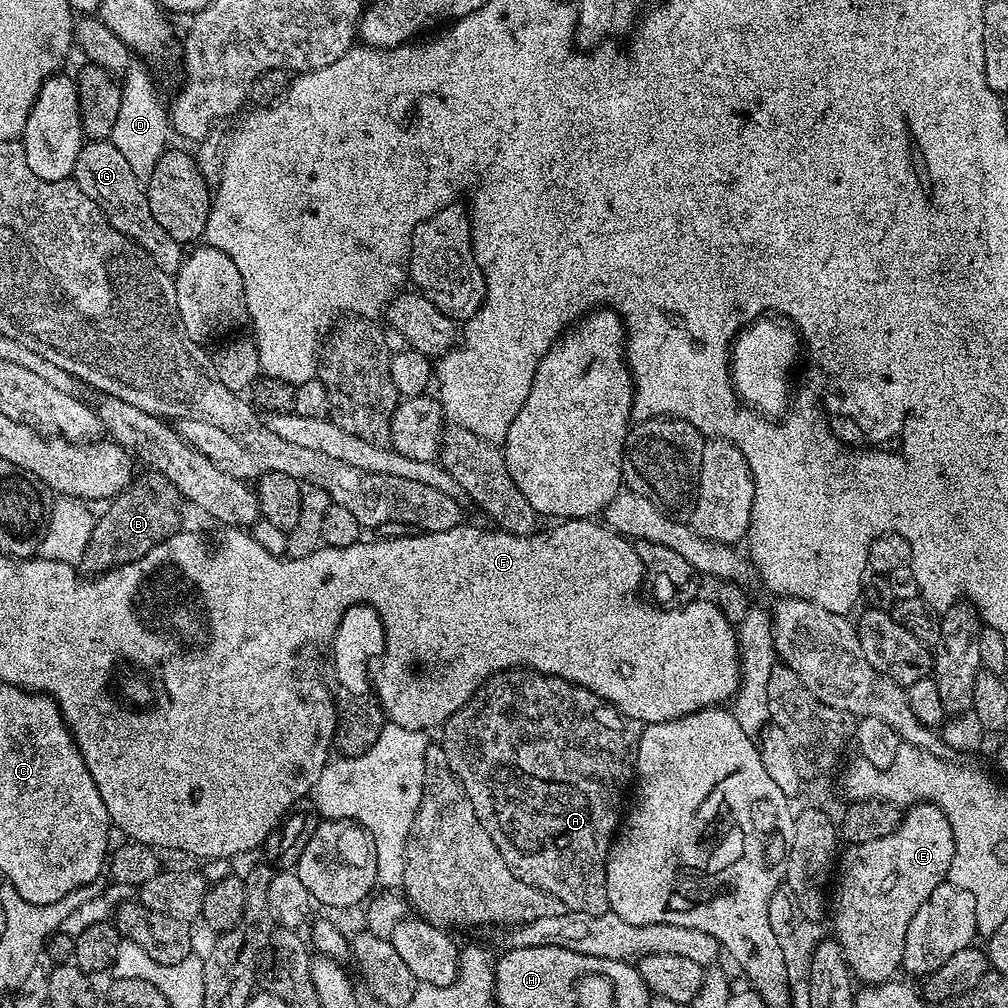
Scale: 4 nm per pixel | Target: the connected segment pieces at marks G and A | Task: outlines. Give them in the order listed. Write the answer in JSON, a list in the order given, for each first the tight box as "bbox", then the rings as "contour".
[{"bbox":[71,139,185,274],"contour":[[[111,139],[88,140],[84,149],[78,154],[78,162],[74,162],[71,179],[75,180],[82,190],[82,194],[89,196],[104,211],[104,217],[108,219],[109,224],[126,230],[127,235],[131,236],[140,247],[147,248],[149,256],[156,261],[161,272],[169,274],[179,272],[181,264],[184,263],[185,249],[174,238],[170,238],[170,234],[166,234],[166,230],[162,230],[162,226],[158,226],[158,222],[154,222],[154,214],[150,214],[150,202],[145,185],[134,174],[134,170],[130,170],[130,162],[126,162],[126,158],[122,158],[118,146],[114,146]]]},{"bbox":[442,668,642,914],"contour":[[[508,668],[505,672],[496,672],[476,691],[463,706],[442,725],[444,740],[442,747],[448,765],[457,780],[466,790],[470,802],[474,806],[474,814],[478,814],[478,822],[494,838],[494,846],[498,846],[498,854],[506,858],[506,866],[520,880],[541,888],[546,894],[554,894],[564,903],[565,909],[582,914],[602,914],[609,911],[608,895],[606,894],[606,866],[608,851],[614,843],[614,837],[622,824],[620,803],[624,800],[624,787],[634,780],[636,755],[642,725],[640,721],[620,712],[614,705],[594,694],[589,688],[581,688],[579,684],[563,680],[557,676],[547,676],[541,672],[533,672],[530,668]]]}]

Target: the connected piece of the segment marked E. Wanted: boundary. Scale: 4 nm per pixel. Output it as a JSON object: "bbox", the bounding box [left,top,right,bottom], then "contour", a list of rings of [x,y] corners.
{"bbox":[835,804,954,984],"contour":[[[914,804],[911,805],[903,813],[902,826],[895,828],[890,834],[886,834],[886,838],[874,838],[871,842],[856,842],[848,849],[843,849],[842,859],[838,864],[838,876],[840,872],[840,893],[836,896],[836,932],[835,939],[839,940],[842,946],[842,954],[846,958],[848,968],[851,970],[853,977],[860,982],[871,982],[872,984],[884,984],[888,980],[893,979],[901,971],[904,963],[904,947],[906,946],[906,930],[910,926],[910,922],[914,918],[914,914],[918,914],[918,906],[922,906],[922,902],[926,902],[926,898],[930,896],[938,887],[945,883],[950,870],[950,862],[954,858],[954,834],[950,830],[950,822],[946,822],[946,814],[942,814],[942,810],[938,810],[938,806],[933,804]]]}

